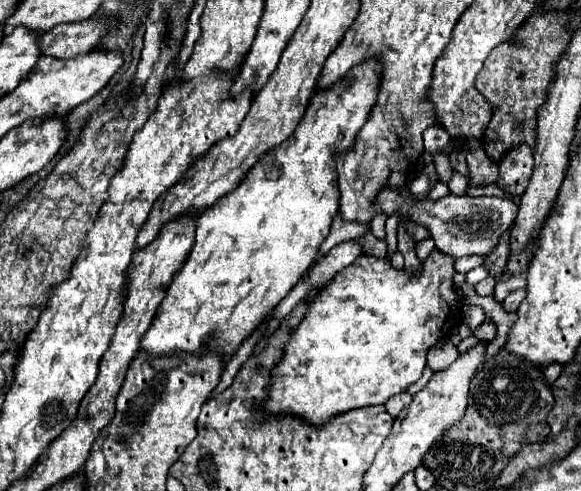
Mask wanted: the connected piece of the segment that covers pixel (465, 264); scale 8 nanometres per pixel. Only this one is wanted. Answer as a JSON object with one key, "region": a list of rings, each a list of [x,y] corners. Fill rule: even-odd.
{"region":[[[476,255],[460,257],[460,259],[456,261],[456,269],[458,269],[460,273],[468,273],[470,269],[474,269],[474,267],[478,267],[478,265],[482,265],[482,257],[476,257]]]}

